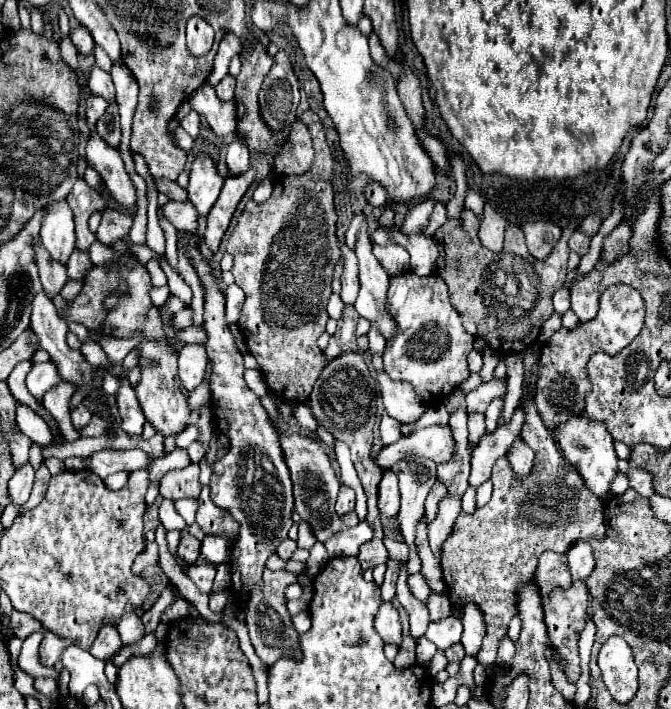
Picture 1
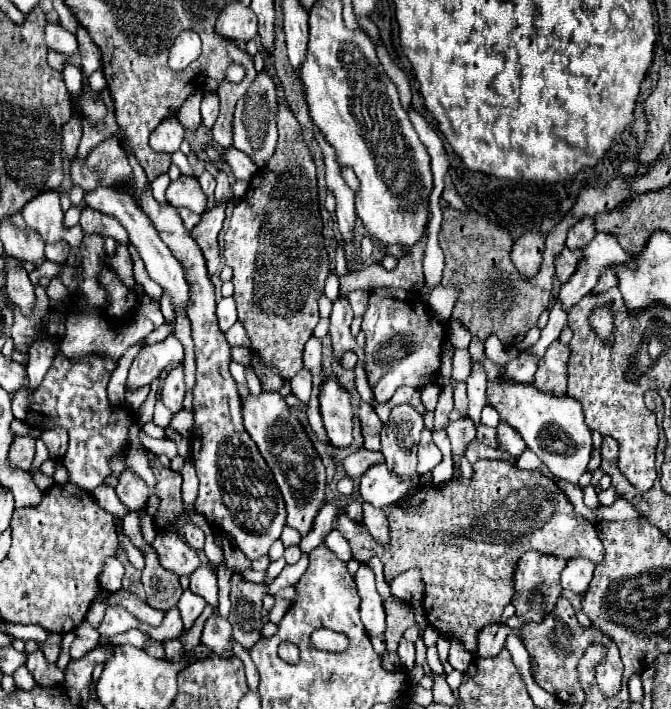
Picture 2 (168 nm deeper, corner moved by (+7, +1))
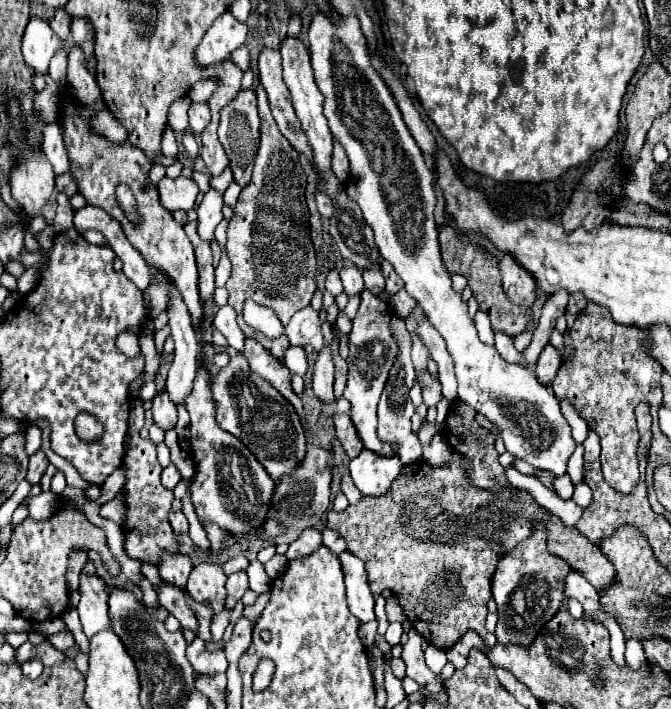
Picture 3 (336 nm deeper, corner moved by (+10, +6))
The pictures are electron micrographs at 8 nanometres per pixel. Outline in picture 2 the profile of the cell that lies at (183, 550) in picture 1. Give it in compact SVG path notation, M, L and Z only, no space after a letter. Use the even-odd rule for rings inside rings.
M161 532L159 542L155 542L155 550L159 554L161 566L179 576L191 576L201 564L197 552L191 550L177 532Z

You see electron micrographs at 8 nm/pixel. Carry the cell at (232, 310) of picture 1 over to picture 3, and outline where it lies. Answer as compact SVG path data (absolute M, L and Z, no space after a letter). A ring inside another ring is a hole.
M224 305L218 309L218 313L212 317L212 325L228 339L230 347L242 351L244 349L244 333L240 331L236 323L236 313L230 305Z

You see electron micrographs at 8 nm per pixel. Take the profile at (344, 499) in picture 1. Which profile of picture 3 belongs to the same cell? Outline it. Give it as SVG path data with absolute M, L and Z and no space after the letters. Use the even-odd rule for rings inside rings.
M314 527L306 529L294 543L290 543L290 547L286 551L286 557L290 561L298 559L298 557L306 557L312 551L316 551L320 545L322 545L322 533L318 529L314 529Z

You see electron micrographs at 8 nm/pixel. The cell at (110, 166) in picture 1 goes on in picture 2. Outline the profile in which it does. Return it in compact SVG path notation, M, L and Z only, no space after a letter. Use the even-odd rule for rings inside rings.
M95 188L93 192L85 194L83 202L89 206L89 208L95 208L103 214L109 214L109 216L115 216L123 226L125 230L129 232L129 240L131 244L135 246L135 250L139 252L143 264L145 264L145 270L149 274L151 280L155 280L163 290L165 294L171 298L171 304L173 304L173 310L179 312L179 310L185 310L187 308L187 300L189 300L189 286L187 286L187 280L185 280L185 274L183 274L183 268L179 266L179 262L175 260L175 256L171 254L171 250L167 250L167 246L163 244L163 240L159 238L159 234L155 232L155 228L151 226L149 218L143 216L141 208L137 206L135 198L117 190L117 188Z

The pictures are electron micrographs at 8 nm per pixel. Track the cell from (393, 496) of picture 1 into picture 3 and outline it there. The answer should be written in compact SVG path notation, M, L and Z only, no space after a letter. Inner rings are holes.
M370 449L350 461L350 477L362 495L380 497L388 493L392 483L400 477L404 463L400 457L382 457Z

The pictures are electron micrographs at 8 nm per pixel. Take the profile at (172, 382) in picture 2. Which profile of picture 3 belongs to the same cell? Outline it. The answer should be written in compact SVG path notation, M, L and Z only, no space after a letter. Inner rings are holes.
M168 391L156 393L156 397L152 399L152 415L154 415L154 421L162 429L170 429L170 427L176 425L178 413L176 413L176 405L172 403Z

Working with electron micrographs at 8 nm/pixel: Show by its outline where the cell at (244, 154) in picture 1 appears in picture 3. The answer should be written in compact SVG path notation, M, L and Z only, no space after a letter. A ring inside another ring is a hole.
M210 187L210 191L202 197L198 207L198 233L206 239L214 239L214 229L222 221L222 207L224 207L224 193Z

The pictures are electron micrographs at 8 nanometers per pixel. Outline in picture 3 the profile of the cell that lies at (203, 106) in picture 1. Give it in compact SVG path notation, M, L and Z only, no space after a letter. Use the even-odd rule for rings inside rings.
M226 167L218 177L214 177L214 179L212 179L212 183L210 183L210 185L212 185L214 189L226 191L226 187L228 187L228 183L230 183L230 181L232 181L232 169L230 169L230 167Z

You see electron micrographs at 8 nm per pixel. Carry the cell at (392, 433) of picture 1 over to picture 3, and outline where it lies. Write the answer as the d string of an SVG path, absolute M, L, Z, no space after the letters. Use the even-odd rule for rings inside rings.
M342 397L336 405L336 413L334 413L334 425L336 425L336 433L338 433L338 439L342 441L346 453L354 459L360 455L360 451L364 449L360 437L358 437L358 431L352 423L352 417L350 417L350 403Z

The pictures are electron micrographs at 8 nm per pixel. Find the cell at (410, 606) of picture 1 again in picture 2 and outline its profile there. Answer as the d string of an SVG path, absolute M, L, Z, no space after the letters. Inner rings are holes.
M401 640L401 642L399 642L397 656L399 656L399 670L411 672L413 664L415 664L415 646L413 646L413 642Z

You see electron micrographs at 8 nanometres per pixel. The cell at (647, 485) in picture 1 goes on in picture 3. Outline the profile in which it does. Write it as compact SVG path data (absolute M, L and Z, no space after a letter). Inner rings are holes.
M582 445L576 447L576 451L572 453L572 457L568 461L568 475L574 485L584 481L584 447Z

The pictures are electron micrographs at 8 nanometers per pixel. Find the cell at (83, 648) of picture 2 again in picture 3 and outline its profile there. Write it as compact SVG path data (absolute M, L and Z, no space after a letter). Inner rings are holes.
M66 629L66 631L62 631L62 633L56 633L56 635L52 635L52 637L48 637L48 641L56 647L56 649L60 649L60 651L66 651L66 649L70 649L76 641L74 641L74 635Z

